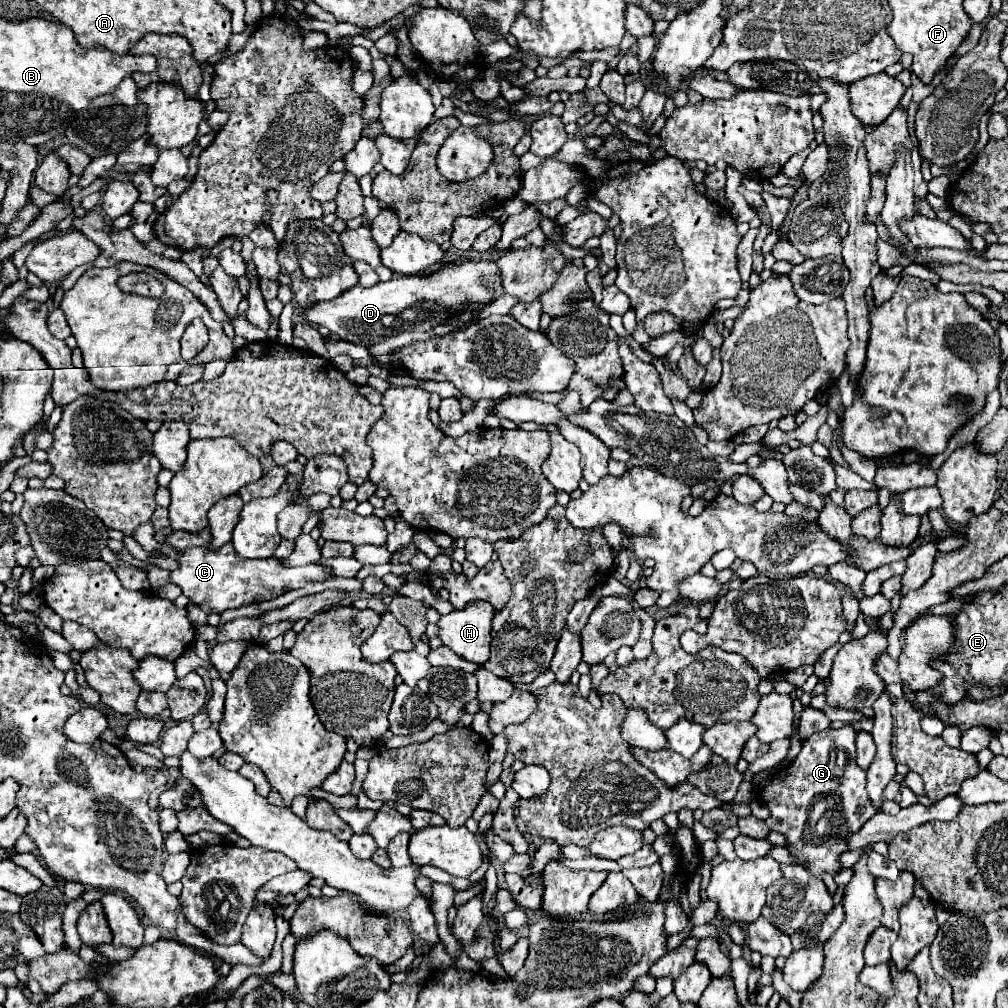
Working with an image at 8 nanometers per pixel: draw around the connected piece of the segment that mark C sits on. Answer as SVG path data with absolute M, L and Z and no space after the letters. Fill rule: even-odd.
M223 544L217 550L209 548L189 548L185 552L179 552L177 558L179 568L169 572L169 582L177 584L183 594L197 606L201 606L207 614L211 612L223 612L227 608L241 608L251 604L251 600L269 600L277 594L281 594L283 586L299 588L307 582L325 580L331 578L327 570L319 564L307 564L301 568L285 568L277 558L265 558L265 560L245 560L241 558L233 544Z

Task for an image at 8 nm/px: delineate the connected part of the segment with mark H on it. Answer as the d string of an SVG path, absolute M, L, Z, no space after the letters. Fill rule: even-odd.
M477 600L465 610L453 610L441 616L437 622L437 636L443 646L451 648L457 656L483 666L489 660L493 614L493 606Z

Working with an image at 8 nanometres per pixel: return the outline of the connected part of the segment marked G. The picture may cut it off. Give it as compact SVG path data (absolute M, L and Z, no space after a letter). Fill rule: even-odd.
M843 726L839 730L827 728L823 732L811 734L803 740L803 748L789 768L779 770L771 782L761 790L761 798L771 810L767 818L767 826L775 832L783 832L791 842L789 852L805 860L805 868L811 874L837 874L841 870L839 856L847 850L845 836L857 832L875 812L873 804L869 804L869 796L865 792L865 770L855 762L855 728ZM829 796L837 796L839 814L843 820L843 838L837 836L817 836L809 834L809 812L815 800L823 800Z

